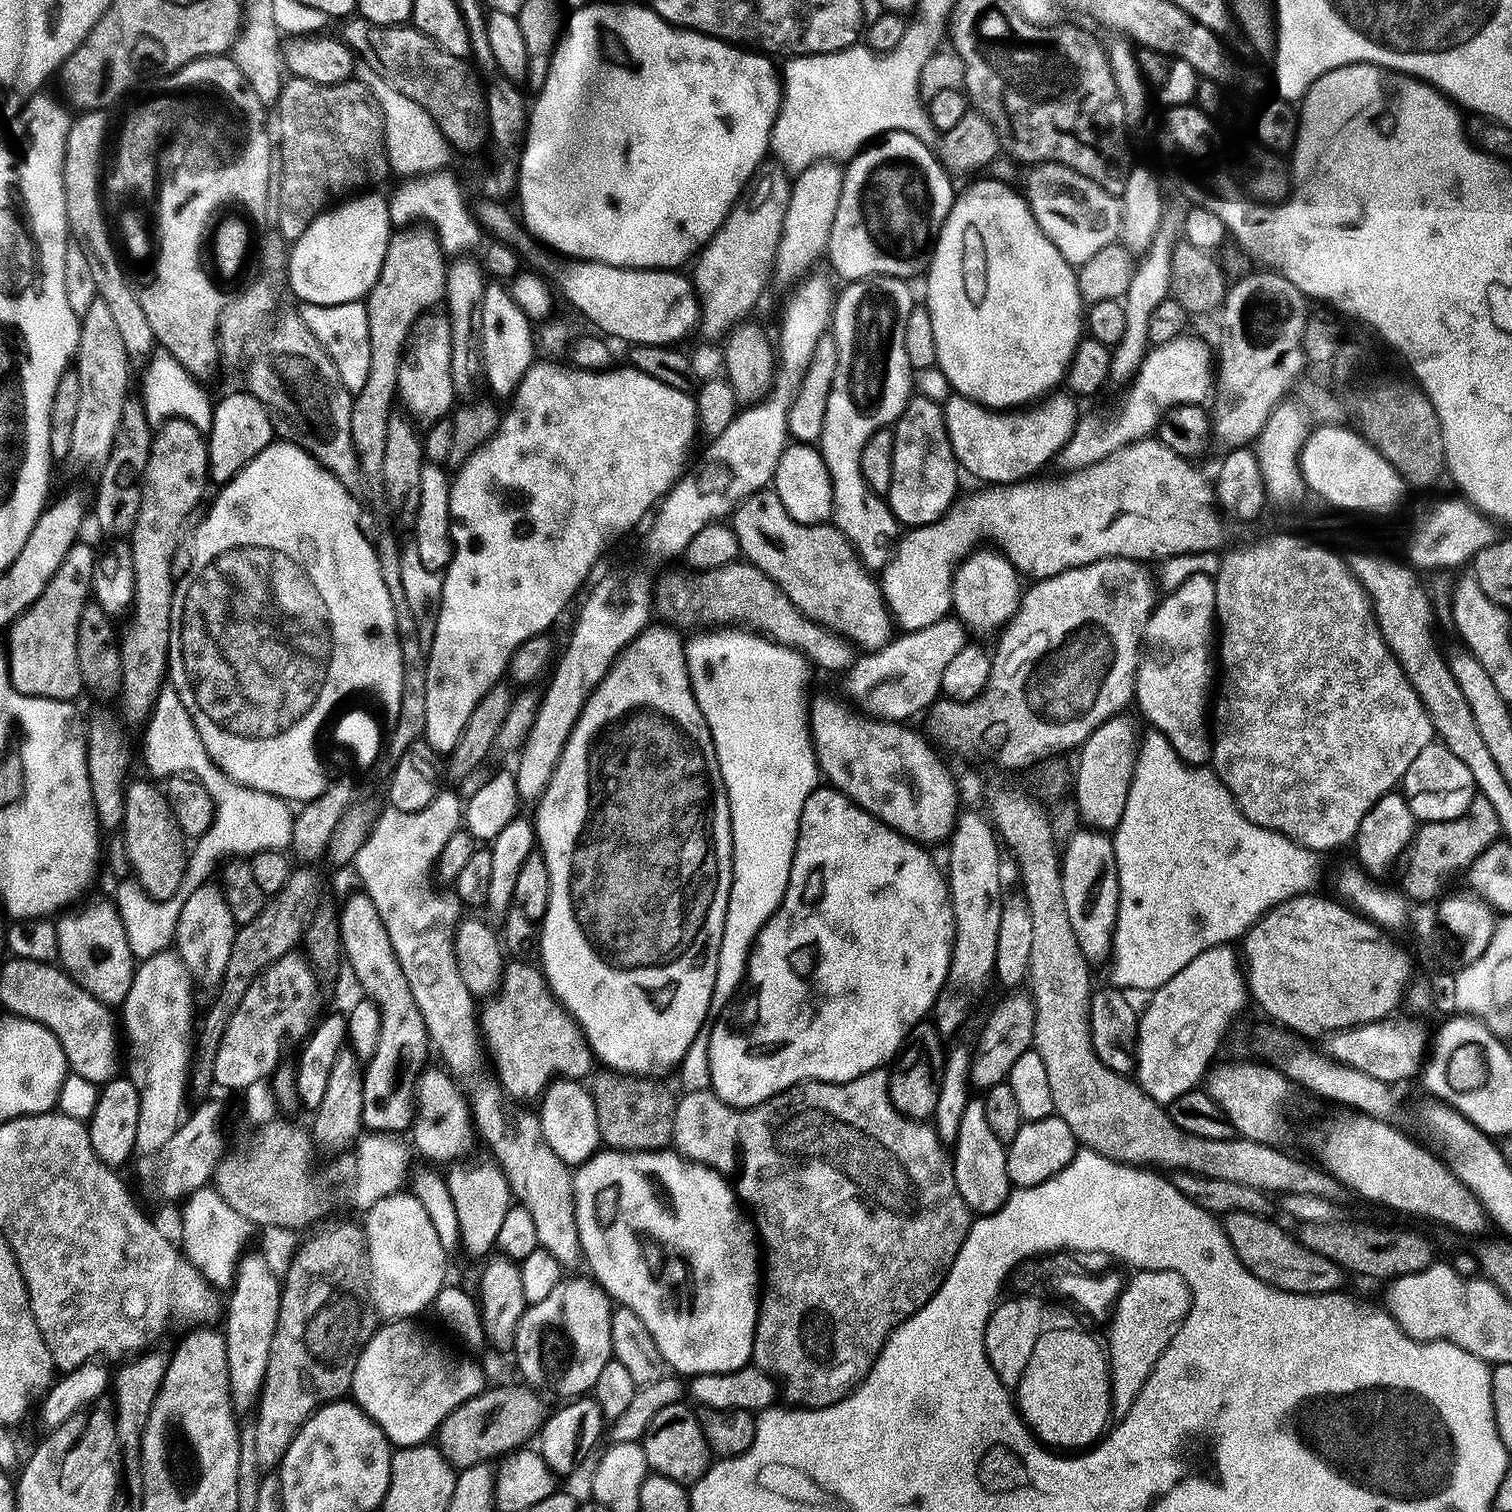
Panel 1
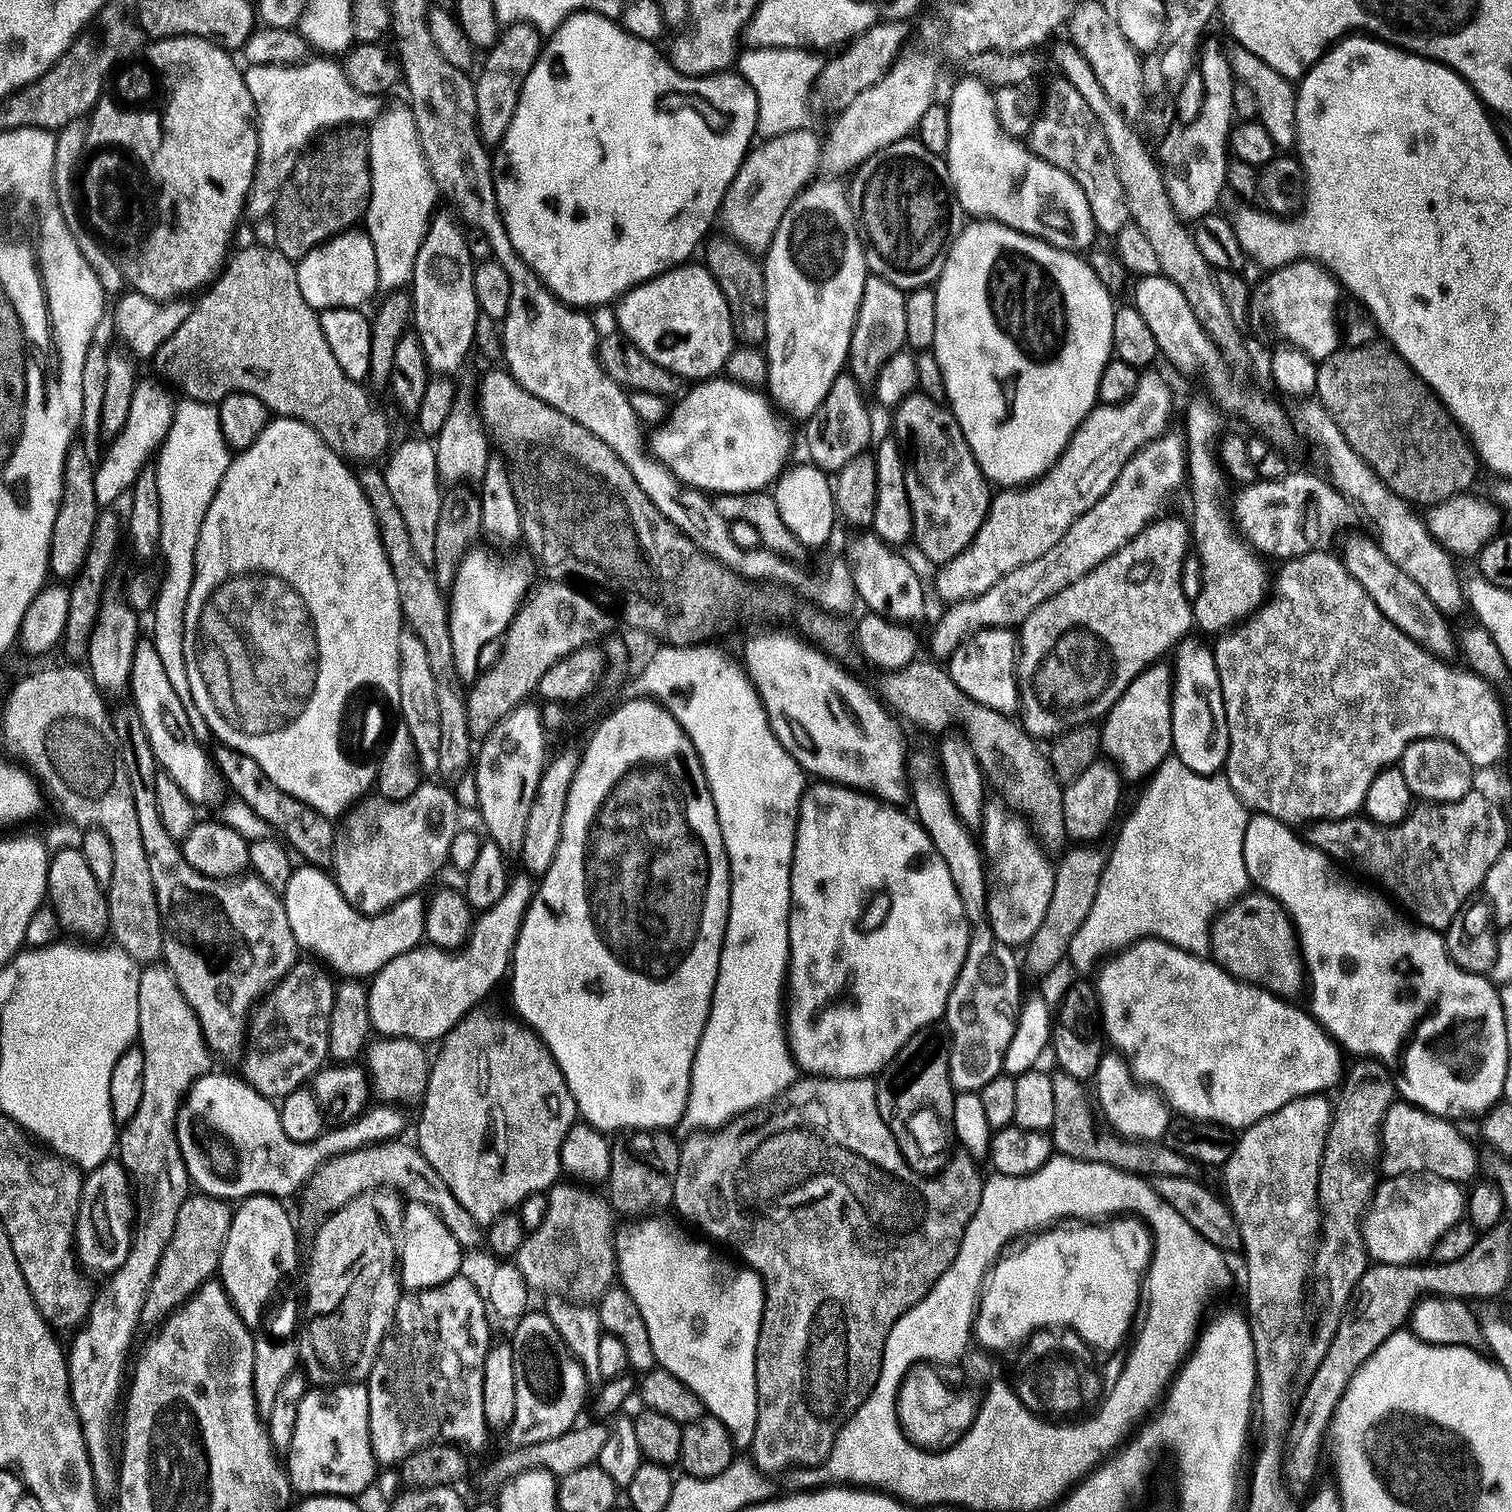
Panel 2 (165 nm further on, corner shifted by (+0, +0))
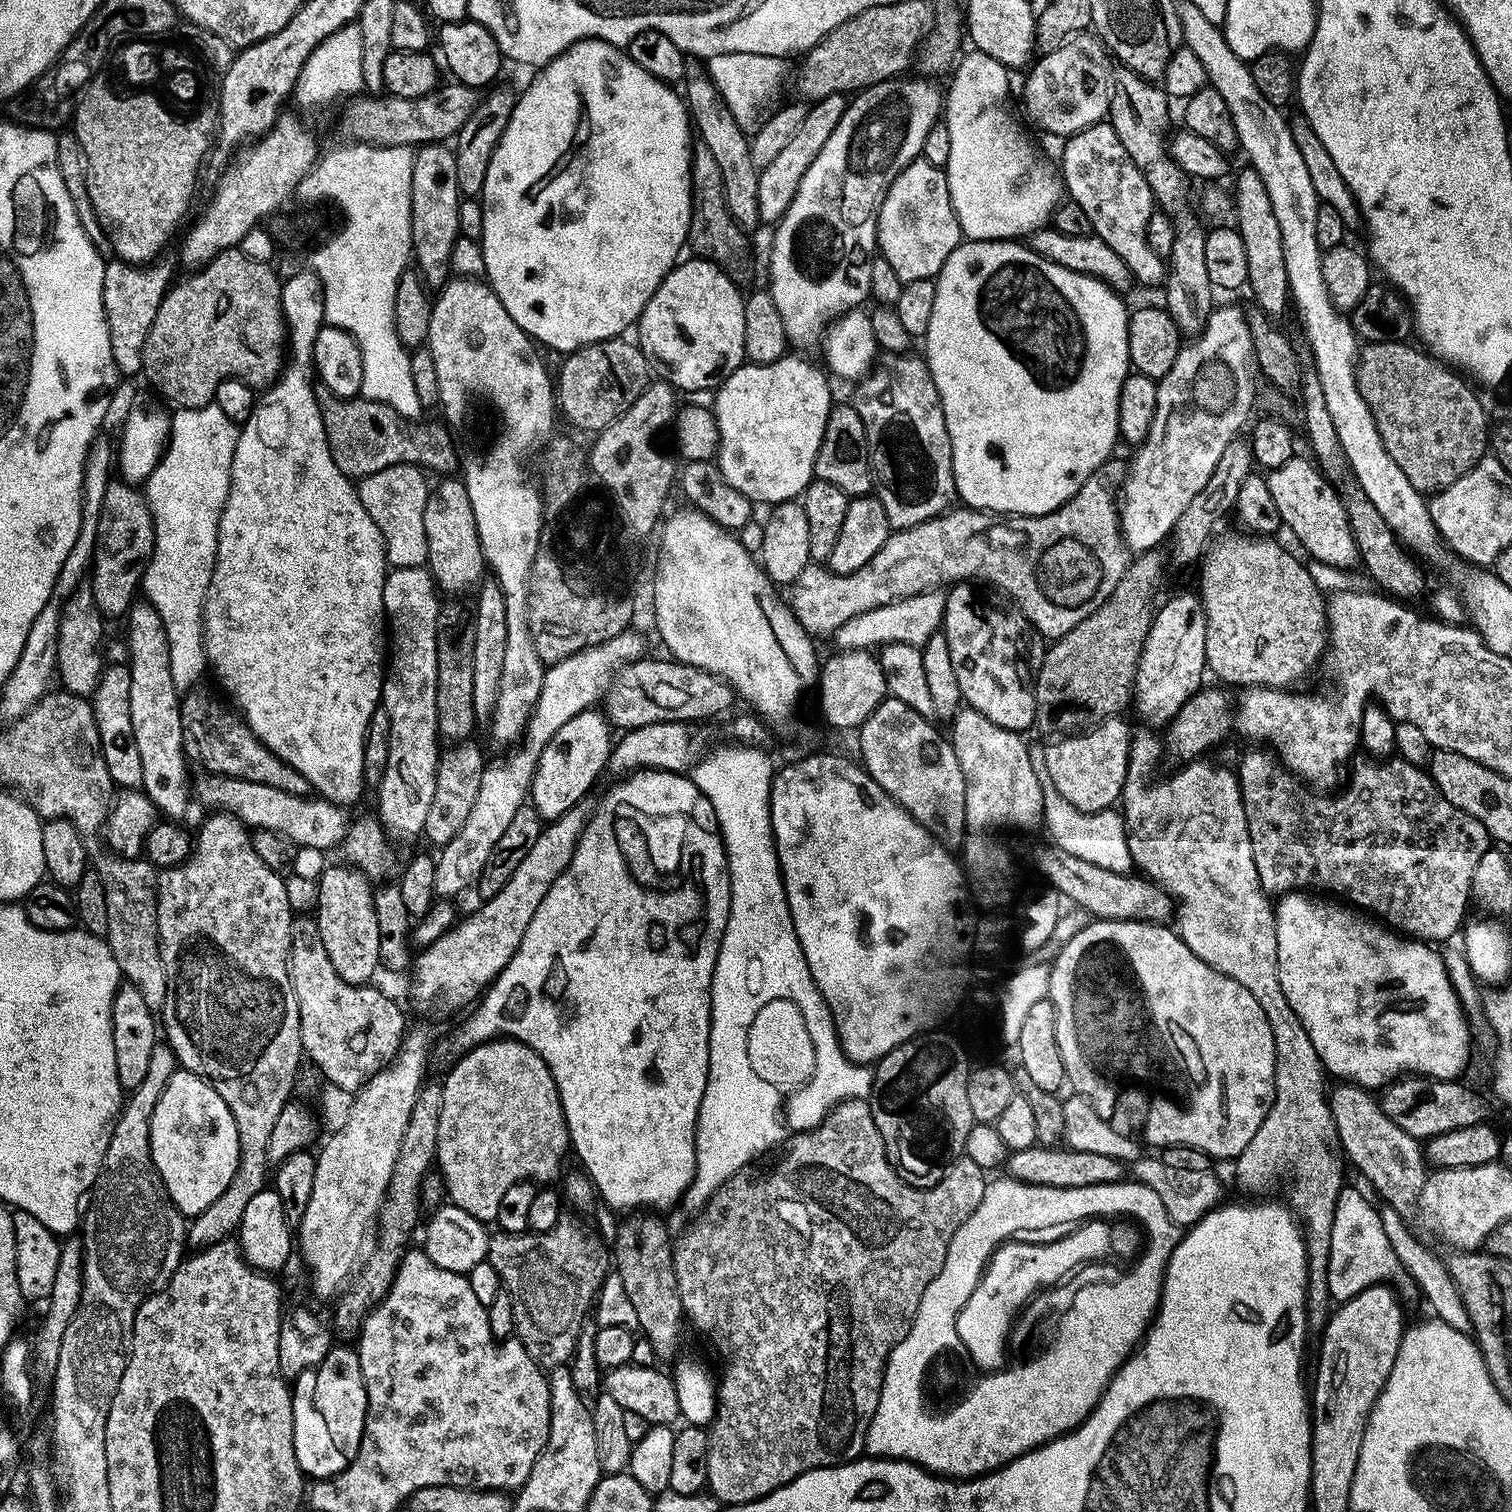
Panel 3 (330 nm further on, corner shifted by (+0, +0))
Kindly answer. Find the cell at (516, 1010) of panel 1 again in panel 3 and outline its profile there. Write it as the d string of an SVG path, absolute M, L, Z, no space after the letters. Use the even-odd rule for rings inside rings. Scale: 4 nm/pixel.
M493 1038L486 1044L480 1044L476 1048L471 1048L468 1053L460 1057L455 1064L447 1069L448 1077L442 1080L444 1089L442 1090L442 1114L438 1117L438 1142L436 1143L435 1163L440 1163L440 1172L444 1175L444 1184L448 1187L447 1199L456 1204L466 1214L485 1222L495 1221L498 1214L498 1206L502 1202L502 1194L510 1186L514 1186L520 1180L531 1180L533 1182L556 1182L561 1179L562 1171L560 1167L564 1164L564 1155L569 1155L570 1141L568 1138L568 1124L564 1120L564 1107L558 1094L558 1086L542 1058L530 1046L526 1046L520 1040L511 1038Z

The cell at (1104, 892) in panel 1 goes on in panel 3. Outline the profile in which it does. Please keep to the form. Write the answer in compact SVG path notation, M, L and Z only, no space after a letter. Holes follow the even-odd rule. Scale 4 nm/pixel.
M1124 718L1102 721L1079 734L1053 739L1044 752L1044 768L1047 779L1074 806L1083 812L1102 812L1113 807L1121 799L1124 781L1128 779L1128 753L1133 733L1128 732Z

